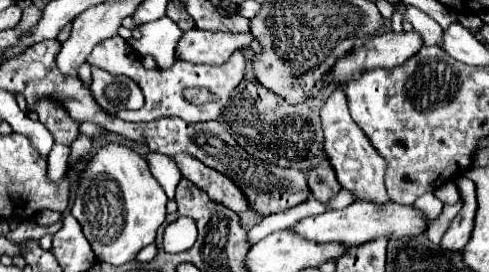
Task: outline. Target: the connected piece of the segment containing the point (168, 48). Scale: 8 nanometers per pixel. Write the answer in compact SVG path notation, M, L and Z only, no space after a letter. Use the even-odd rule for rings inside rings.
M163 16L159 20L143 24L139 30L141 40L131 38L129 44L137 50L139 56L151 54L159 70L169 70L169 66L175 64L175 46L183 36L179 26L171 18Z

